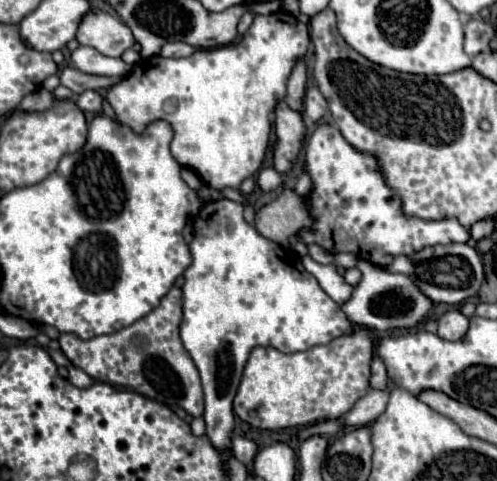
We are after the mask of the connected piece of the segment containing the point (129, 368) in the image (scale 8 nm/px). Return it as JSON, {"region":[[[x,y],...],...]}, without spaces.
{"region":[[[172,287],[154,311],[112,335],[100,335],[84,341],[78,339],[76,335],[64,333],[60,335],[58,343],[64,355],[70,359],[70,363],[86,371],[92,379],[110,385],[130,387],[132,391],[148,399],[154,399],[170,407],[182,407],[186,413],[196,417],[202,415],[204,411],[202,385],[198,369],[190,353],[182,345],[178,333],[180,321],[182,321],[182,291]]]}

